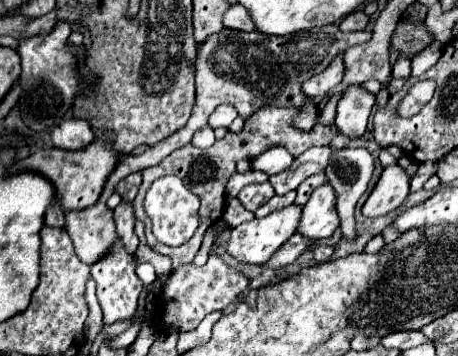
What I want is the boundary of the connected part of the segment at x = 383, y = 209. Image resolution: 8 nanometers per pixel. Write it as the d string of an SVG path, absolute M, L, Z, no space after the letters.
M398 163L384 167L378 183L374 185L370 197L366 199L366 203L362 207L362 215L380 217L380 215L386 215L386 213L398 209L410 191L408 181L410 179L408 179L406 171Z

